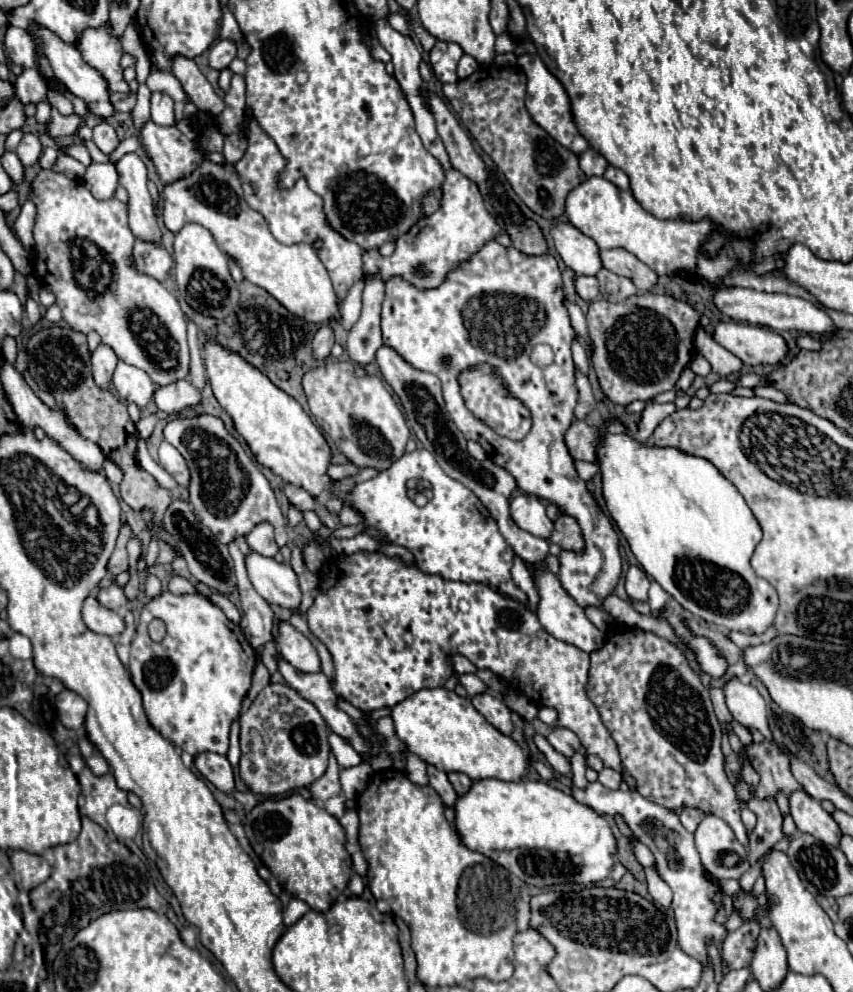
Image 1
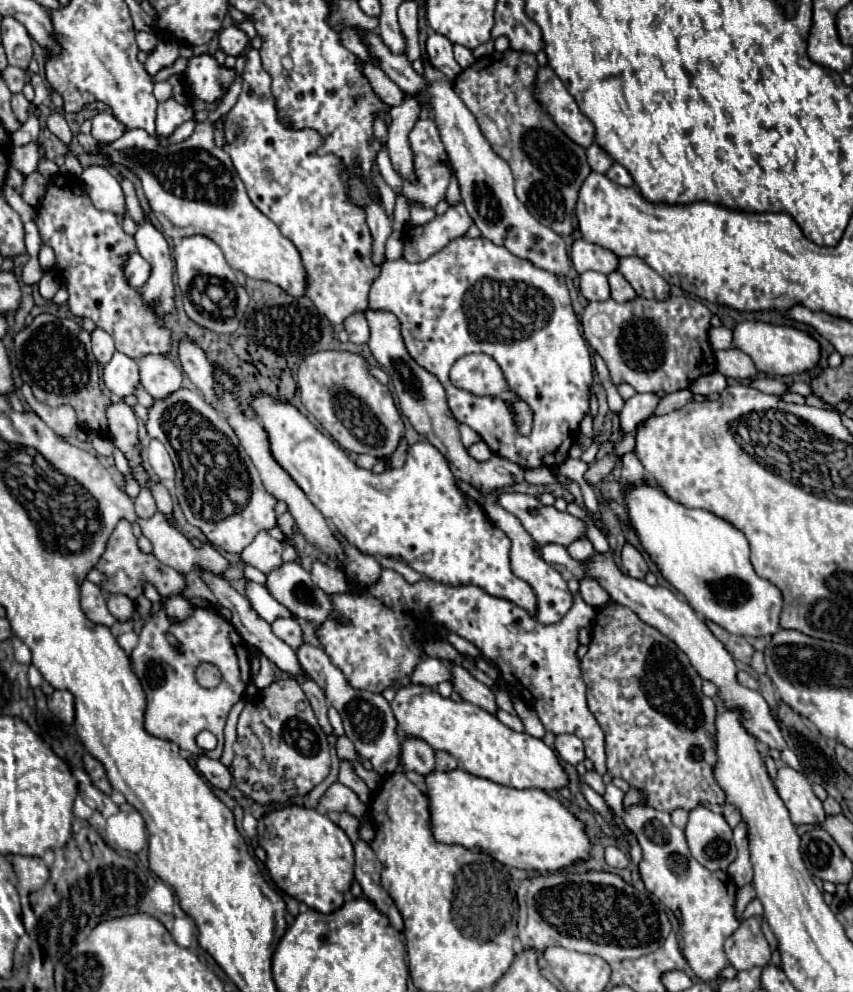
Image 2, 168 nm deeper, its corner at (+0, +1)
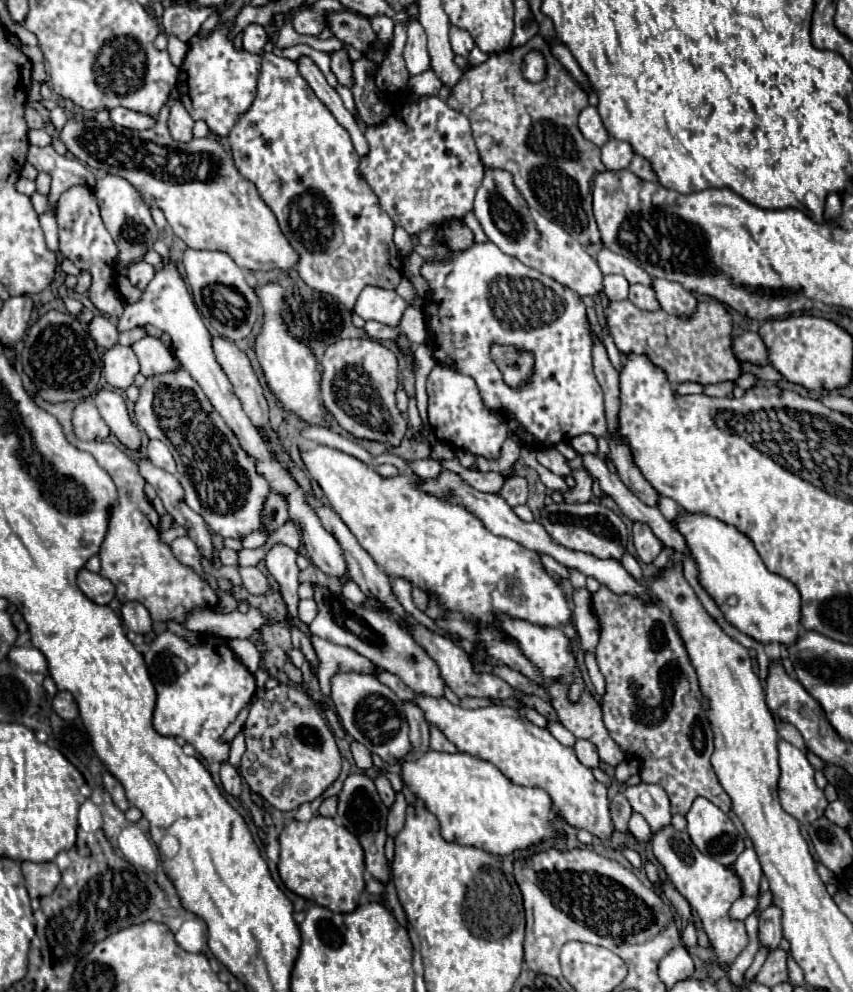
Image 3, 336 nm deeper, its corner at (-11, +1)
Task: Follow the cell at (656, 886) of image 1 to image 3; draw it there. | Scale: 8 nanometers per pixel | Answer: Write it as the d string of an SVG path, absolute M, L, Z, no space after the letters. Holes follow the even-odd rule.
M633 812L633 816L631 816L631 820L629 820L629 830L631 830L631 834L639 840L639 842L649 842L651 840L651 828L649 828L649 824L643 820L643 816L641 814L635 814Z

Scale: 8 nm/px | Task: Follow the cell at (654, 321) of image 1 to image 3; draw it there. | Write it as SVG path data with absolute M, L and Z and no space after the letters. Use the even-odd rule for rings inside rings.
M629 300L611 302L603 310L605 326L613 336L615 346L621 354L645 354L649 360L667 374L671 384L681 382L697 382L697 384L717 384L725 380L737 380L741 374L741 364L731 350L731 314L727 308L713 302L699 302L695 312L683 320L679 316L671 316L665 310L645 312L639 310Z

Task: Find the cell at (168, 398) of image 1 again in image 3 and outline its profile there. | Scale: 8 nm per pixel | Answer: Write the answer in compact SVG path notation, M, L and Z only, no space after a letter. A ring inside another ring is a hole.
M153 336L141 338L139 342L133 344L133 352L139 358L143 376L169 374L179 368L179 360L159 338L153 338Z

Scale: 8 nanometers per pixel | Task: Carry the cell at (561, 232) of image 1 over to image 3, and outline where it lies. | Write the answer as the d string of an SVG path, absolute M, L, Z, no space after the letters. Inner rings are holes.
M601 248L599 254L597 254L597 264L601 268L603 274L621 274L625 276L631 284L639 282L639 284L645 284L645 286L651 286L651 276L641 268L637 266L635 262L631 262L629 258L621 256L621 254L613 254L611 250L607 248Z

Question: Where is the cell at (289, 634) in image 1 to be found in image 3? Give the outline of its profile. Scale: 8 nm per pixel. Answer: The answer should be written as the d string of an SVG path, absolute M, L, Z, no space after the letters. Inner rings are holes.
M337 672L331 676L331 698L345 732L377 754L383 762L395 764L409 754L409 726L405 722L403 702L375 676L359 672Z

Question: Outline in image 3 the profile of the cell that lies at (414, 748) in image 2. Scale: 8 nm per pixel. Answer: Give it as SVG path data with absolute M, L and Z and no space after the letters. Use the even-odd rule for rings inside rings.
M403 704L405 714L407 714L407 722L411 728L411 746L417 754L425 754L429 752L429 724L421 712L421 708L413 706L413 704Z

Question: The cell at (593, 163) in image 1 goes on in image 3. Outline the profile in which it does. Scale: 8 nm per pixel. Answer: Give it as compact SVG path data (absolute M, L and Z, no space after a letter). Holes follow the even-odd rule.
M609 138L607 144L601 146L601 160L607 170L623 170L629 166L633 158L633 150L627 142Z

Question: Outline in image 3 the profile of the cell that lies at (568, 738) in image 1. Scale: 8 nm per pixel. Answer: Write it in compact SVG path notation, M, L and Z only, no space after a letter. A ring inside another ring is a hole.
M577 740L573 748L575 748L575 754L577 754L577 758L583 766L587 766L587 768L597 768L599 766L597 748L589 740Z

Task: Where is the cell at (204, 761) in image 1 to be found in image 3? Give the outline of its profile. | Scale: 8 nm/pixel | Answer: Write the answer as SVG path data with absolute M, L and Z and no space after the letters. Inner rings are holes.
M229 762L221 764L221 784L223 784L227 794L231 794L231 796L239 796L241 794L243 780L239 776L239 770L235 766L231 766Z

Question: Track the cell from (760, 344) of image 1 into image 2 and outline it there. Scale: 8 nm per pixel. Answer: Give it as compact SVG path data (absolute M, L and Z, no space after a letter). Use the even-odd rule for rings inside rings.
M740 322L734 328L734 346L746 352L756 368L768 376L796 376L806 370L816 368L820 360L820 344L808 332L802 332L794 326L776 326L768 322Z

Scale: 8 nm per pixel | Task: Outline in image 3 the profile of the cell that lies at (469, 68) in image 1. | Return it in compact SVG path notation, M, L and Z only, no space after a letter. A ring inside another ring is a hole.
M451 26L449 40L451 40L451 48L453 48L453 52L455 52L455 54L459 54L459 56L463 56L463 58L467 58L467 56L469 56L469 52L475 48L473 38L471 38L465 30L455 28L455 26Z

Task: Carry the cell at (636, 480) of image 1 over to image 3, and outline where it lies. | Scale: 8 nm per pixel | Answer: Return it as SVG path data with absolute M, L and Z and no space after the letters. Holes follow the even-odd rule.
M681 512L671 522L673 528L685 538L691 560L697 566L699 584L709 592L725 620L737 630L751 636L753 640L793 644L799 636L801 618L801 596L799 590L779 574L771 574L759 558L749 536L739 532L735 526L721 522L719 518L707 514ZM735 596L737 606L729 606L727 600Z

